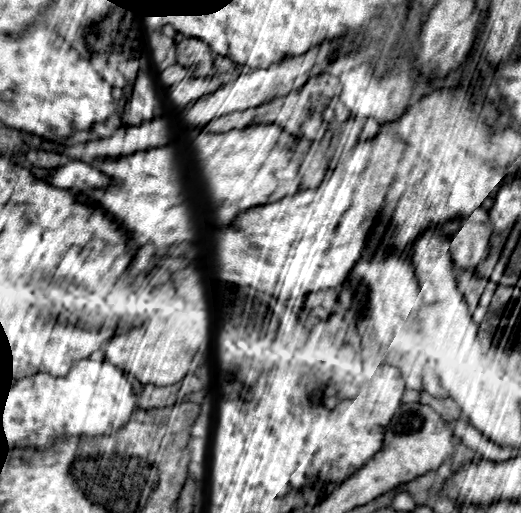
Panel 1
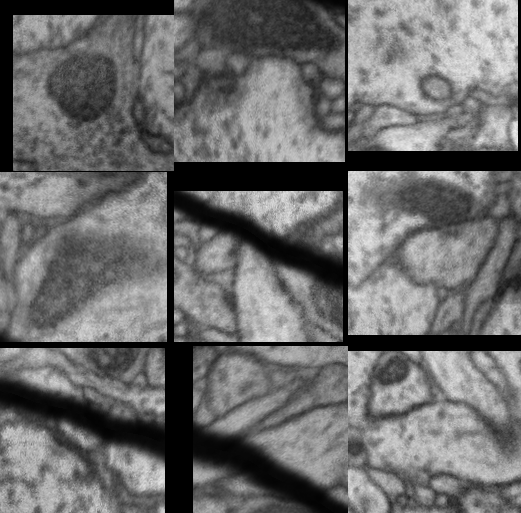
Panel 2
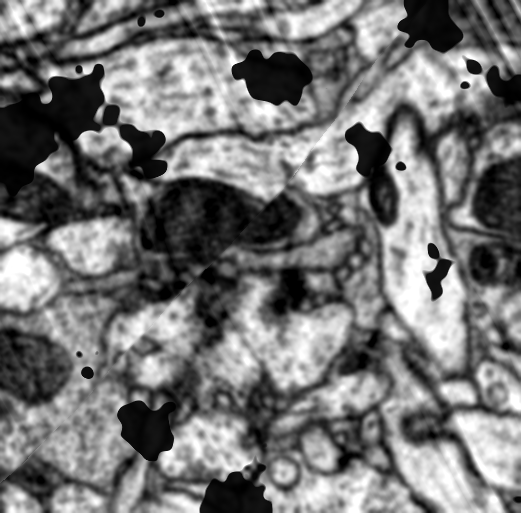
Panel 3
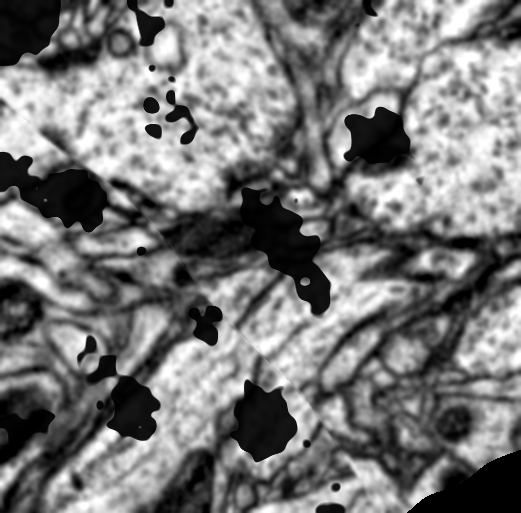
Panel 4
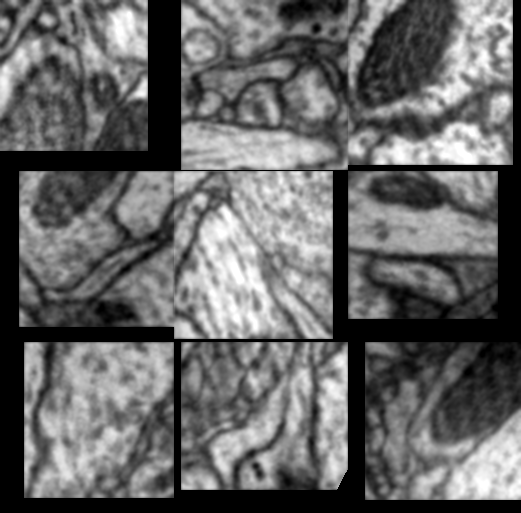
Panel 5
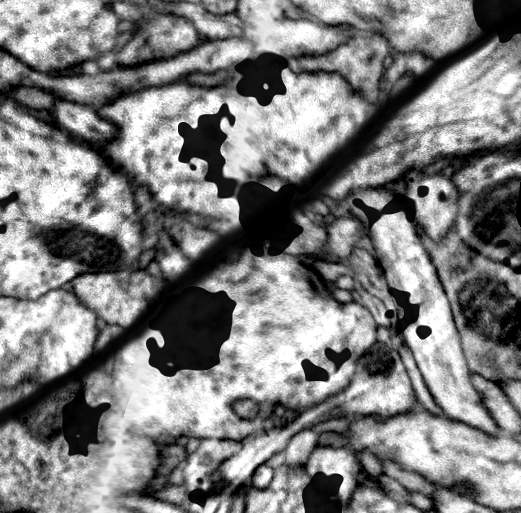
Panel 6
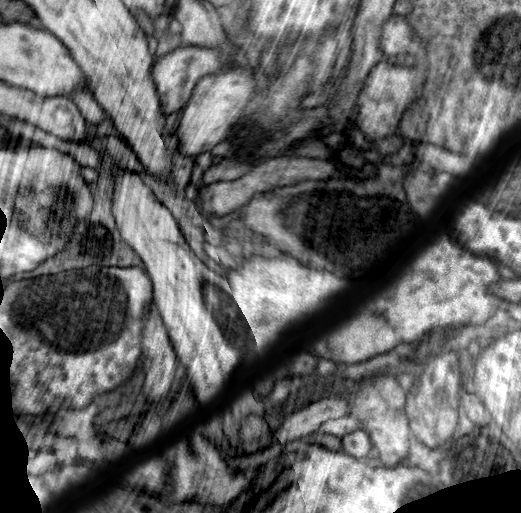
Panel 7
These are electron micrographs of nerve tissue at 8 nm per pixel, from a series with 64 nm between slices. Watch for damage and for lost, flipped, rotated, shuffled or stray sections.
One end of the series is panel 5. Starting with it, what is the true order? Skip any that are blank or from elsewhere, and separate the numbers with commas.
5, 7, 3, 1, 6, 2, 4

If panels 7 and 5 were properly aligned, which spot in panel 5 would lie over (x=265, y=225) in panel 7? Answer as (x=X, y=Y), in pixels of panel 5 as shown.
(x=430, y=458)

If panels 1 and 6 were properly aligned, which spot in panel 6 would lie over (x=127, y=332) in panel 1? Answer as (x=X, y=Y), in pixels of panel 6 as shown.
(x=102, y=271)

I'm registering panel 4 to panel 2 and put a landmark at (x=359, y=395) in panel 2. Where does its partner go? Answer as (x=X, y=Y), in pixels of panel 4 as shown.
(x=73, y=128)

